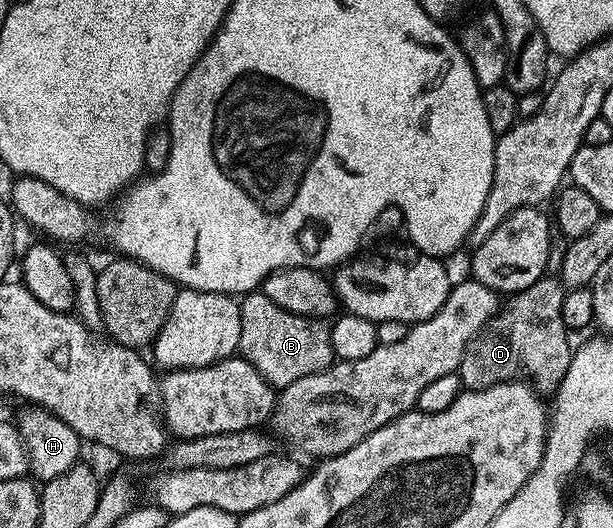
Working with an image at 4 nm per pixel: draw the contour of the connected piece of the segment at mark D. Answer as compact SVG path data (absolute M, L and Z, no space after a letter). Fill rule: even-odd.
M551 274L533 282L525 290L514 293L511 300L500 307L497 315L469 342L459 363L460 385L466 391L476 392L507 380L526 378L540 394L554 394L569 370L573 343L569 329L561 318L565 288Z

